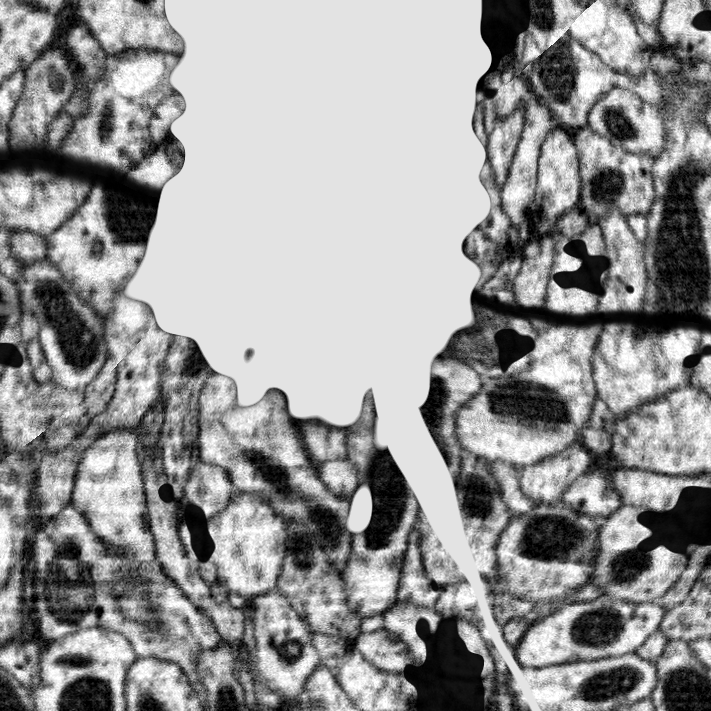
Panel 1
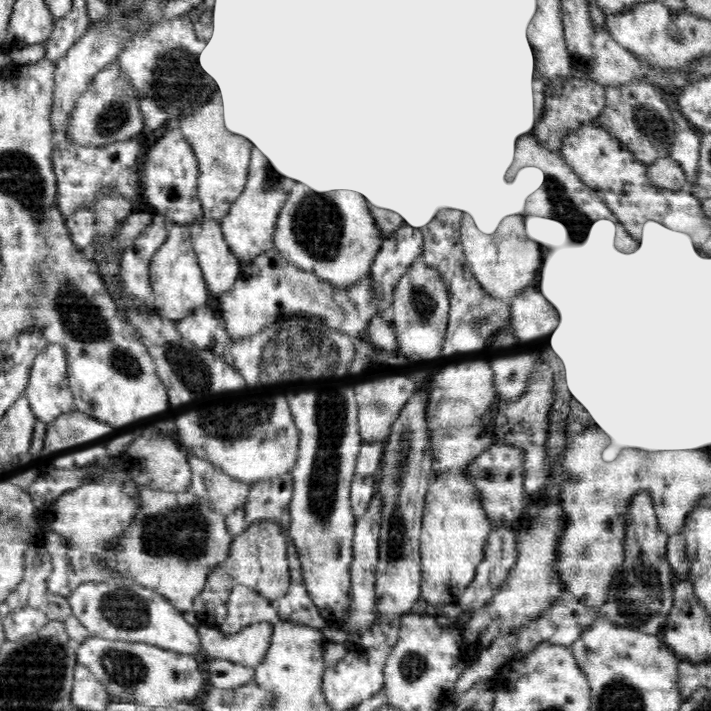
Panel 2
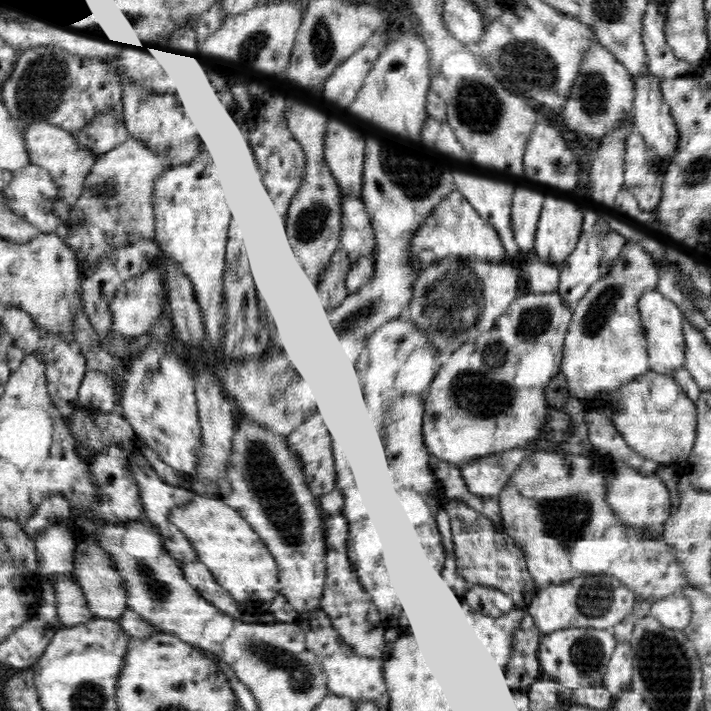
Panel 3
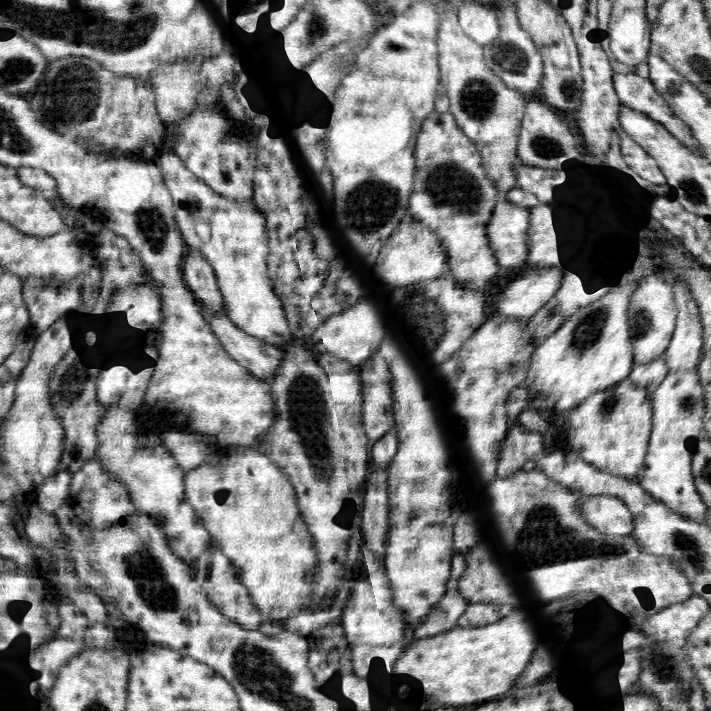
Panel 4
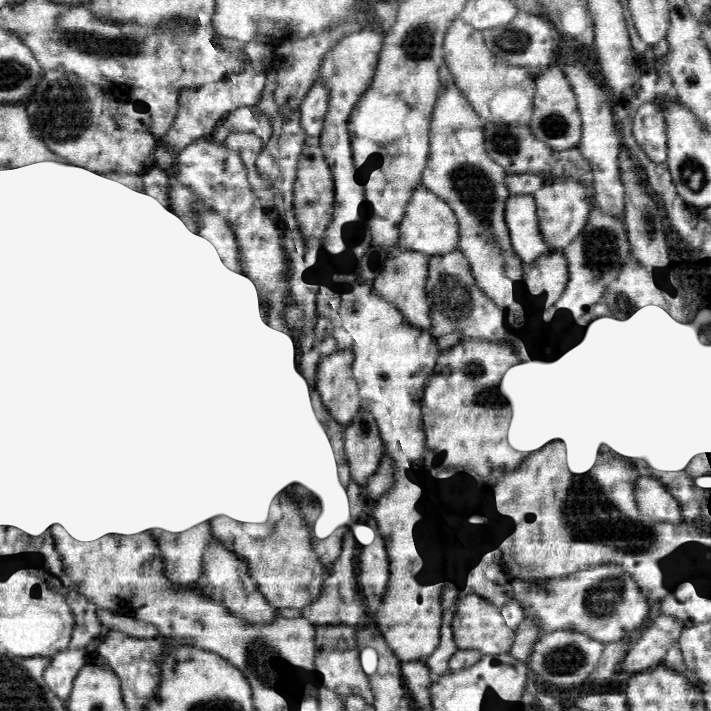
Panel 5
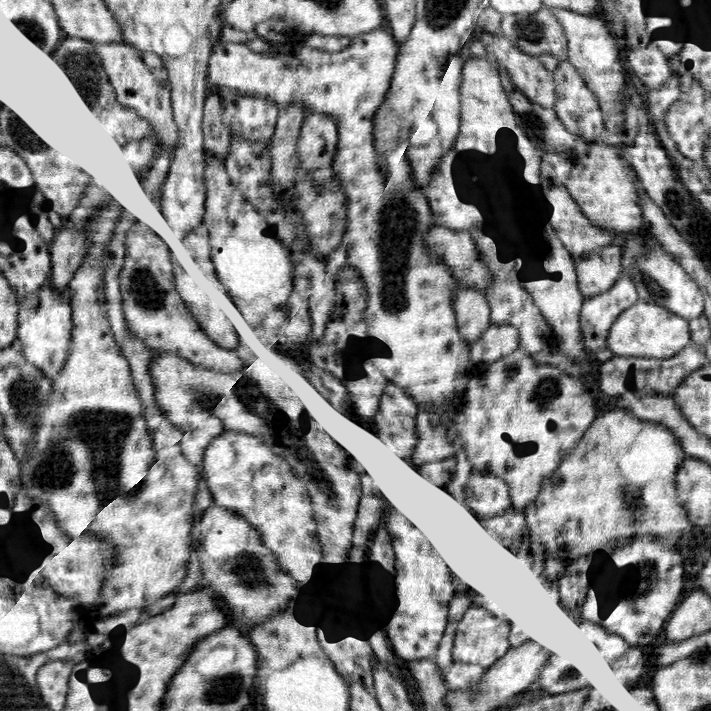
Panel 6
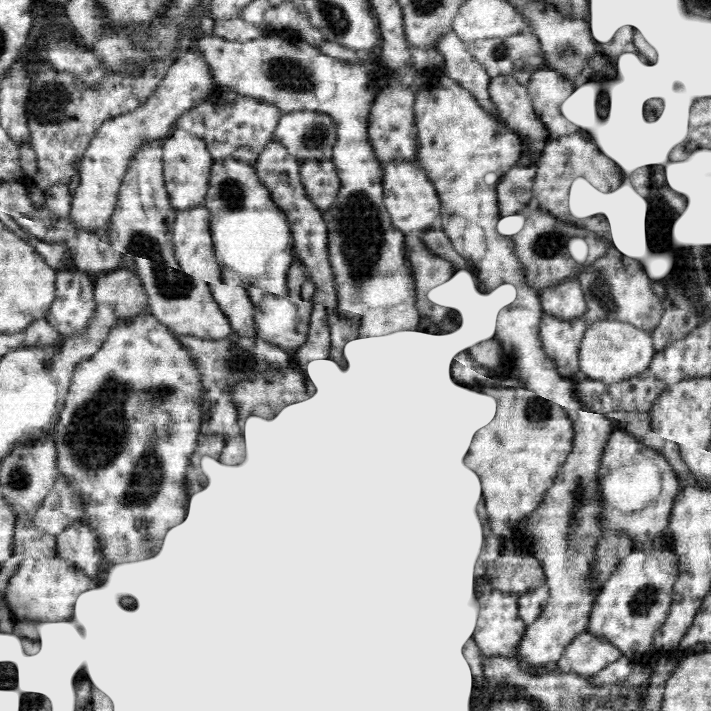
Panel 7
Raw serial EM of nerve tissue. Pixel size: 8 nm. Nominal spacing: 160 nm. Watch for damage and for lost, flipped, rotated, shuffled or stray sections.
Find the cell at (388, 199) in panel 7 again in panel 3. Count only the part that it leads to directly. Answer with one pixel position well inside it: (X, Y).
(458, 228)

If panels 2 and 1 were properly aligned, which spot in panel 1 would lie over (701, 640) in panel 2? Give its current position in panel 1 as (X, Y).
(8, 633)

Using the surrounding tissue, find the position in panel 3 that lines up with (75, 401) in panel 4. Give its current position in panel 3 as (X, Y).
(68, 400)

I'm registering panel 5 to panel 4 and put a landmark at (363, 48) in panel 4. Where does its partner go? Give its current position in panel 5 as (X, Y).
(368, 50)

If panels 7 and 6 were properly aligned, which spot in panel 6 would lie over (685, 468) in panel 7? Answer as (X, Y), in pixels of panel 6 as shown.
(699, 432)

